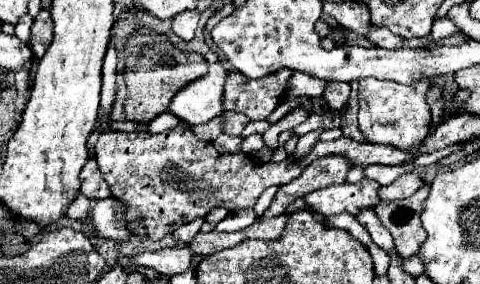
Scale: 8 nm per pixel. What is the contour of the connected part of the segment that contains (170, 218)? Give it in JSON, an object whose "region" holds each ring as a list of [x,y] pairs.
{"region":[[[110,118],[97,122],[100,132],[95,146],[95,159],[104,180],[110,184],[114,198],[128,204],[126,220],[142,220],[148,230],[148,238],[160,240],[172,234],[182,224],[192,222],[198,216],[206,216],[212,208],[224,206],[234,212],[236,208],[250,208],[258,196],[270,186],[282,186],[294,180],[308,164],[322,156],[340,154],[350,160],[350,166],[398,166],[410,162],[414,156],[398,152],[398,148],[386,148],[386,144],[360,144],[350,138],[338,138],[332,142],[316,142],[310,154],[302,160],[286,158],[280,164],[254,162],[242,152],[220,154],[210,142],[196,138],[190,128],[172,128],[162,134],[128,134],[110,130]]]}

